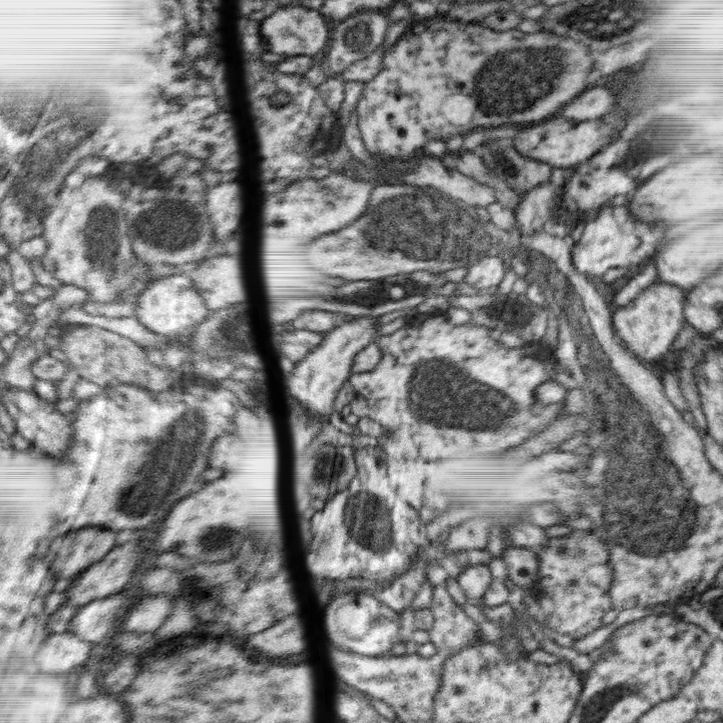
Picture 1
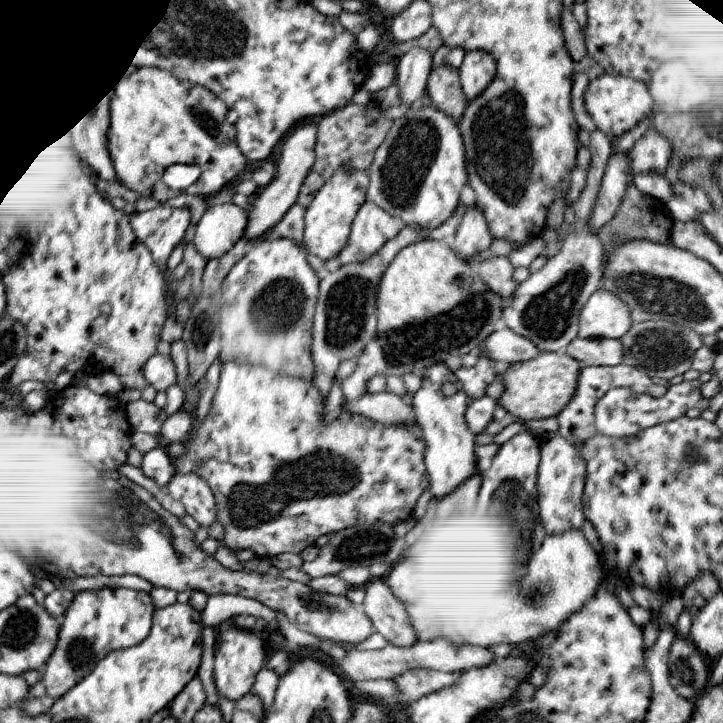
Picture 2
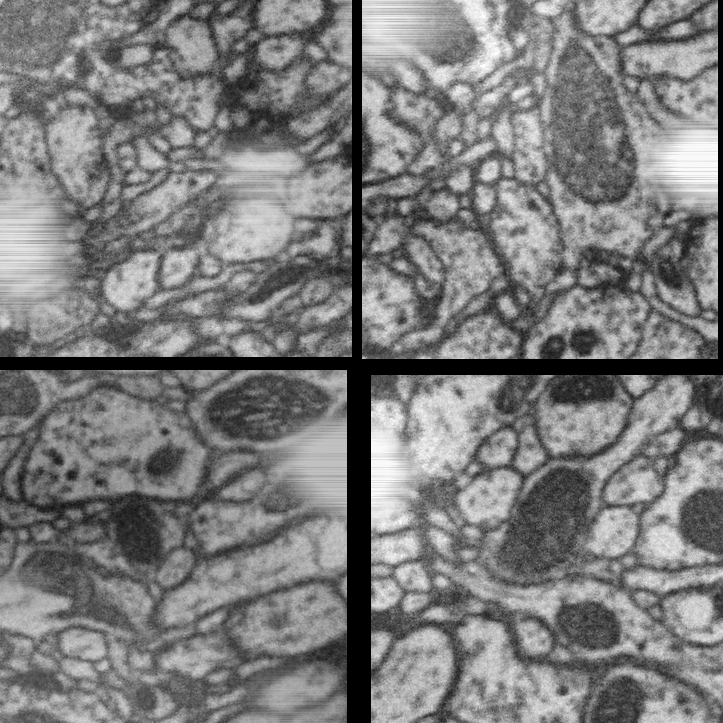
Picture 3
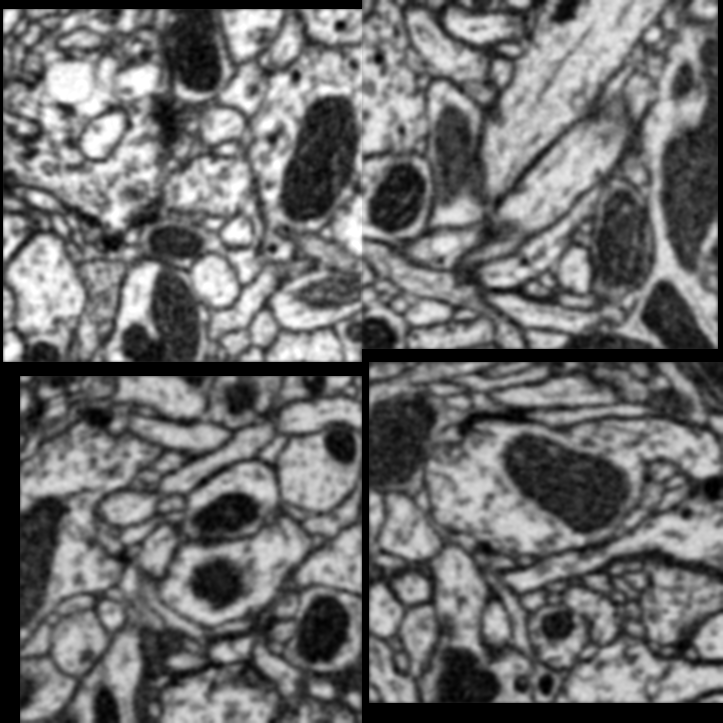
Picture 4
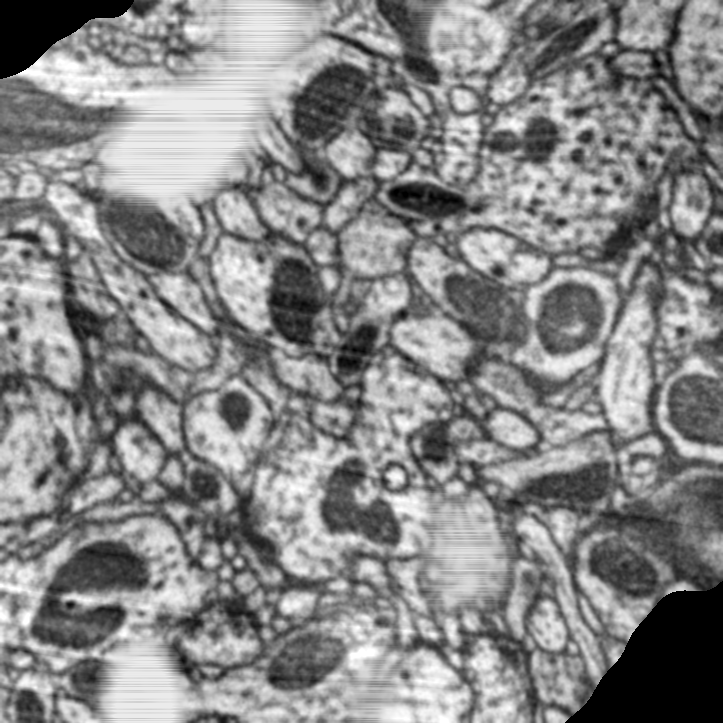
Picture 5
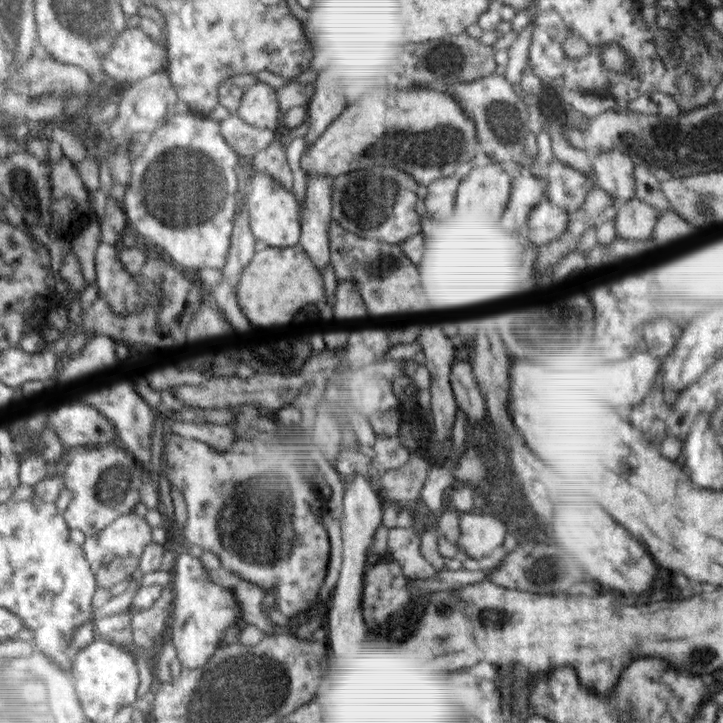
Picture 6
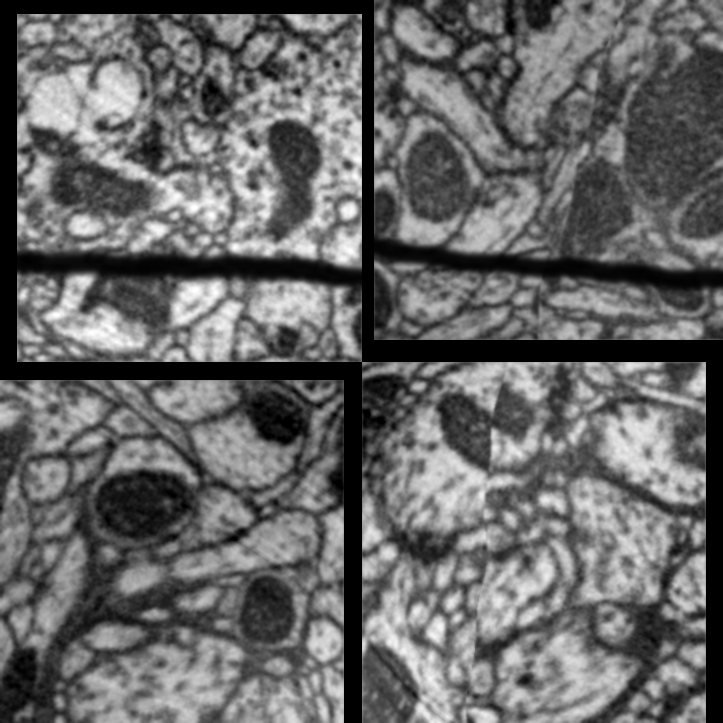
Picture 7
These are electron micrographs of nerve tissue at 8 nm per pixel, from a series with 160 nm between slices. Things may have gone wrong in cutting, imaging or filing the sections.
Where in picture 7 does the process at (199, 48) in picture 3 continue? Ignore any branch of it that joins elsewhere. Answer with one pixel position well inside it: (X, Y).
(202, 140)

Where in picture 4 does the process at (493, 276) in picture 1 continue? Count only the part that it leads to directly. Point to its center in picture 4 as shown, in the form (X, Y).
(576, 273)

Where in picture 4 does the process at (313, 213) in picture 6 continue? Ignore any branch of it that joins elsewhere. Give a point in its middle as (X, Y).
(197, 440)

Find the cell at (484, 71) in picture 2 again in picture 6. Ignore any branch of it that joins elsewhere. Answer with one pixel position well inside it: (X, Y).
(258, 107)

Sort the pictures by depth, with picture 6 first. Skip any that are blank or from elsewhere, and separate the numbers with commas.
6, 4, 7, 5, 2, 1, 3

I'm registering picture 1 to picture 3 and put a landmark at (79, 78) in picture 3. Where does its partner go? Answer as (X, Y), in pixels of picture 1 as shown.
(96, 126)

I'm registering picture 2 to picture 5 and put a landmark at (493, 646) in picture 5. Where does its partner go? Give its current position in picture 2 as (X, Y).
(186, 644)

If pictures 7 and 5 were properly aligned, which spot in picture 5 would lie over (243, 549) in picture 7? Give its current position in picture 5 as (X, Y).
(163, 323)

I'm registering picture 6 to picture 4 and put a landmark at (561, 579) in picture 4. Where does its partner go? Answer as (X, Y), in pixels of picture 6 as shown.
(156, 501)

